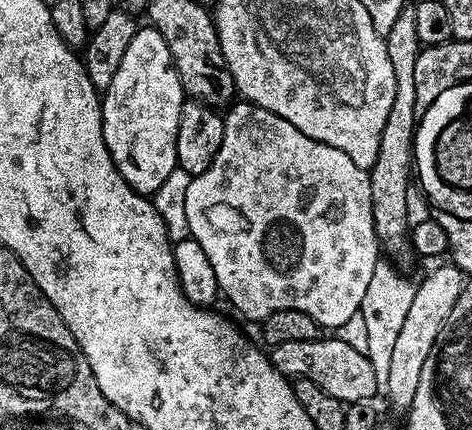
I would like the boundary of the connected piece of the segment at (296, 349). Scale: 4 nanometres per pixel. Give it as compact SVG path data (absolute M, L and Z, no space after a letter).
M335 337L275 343L268 357L274 362L277 374L285 375L291 381L295 379L316 381L316 385L320 385L324 393L332 393L332 397L336 397L344 404L364 403L373 400L379 394L375 370L372 369L369 357Z

